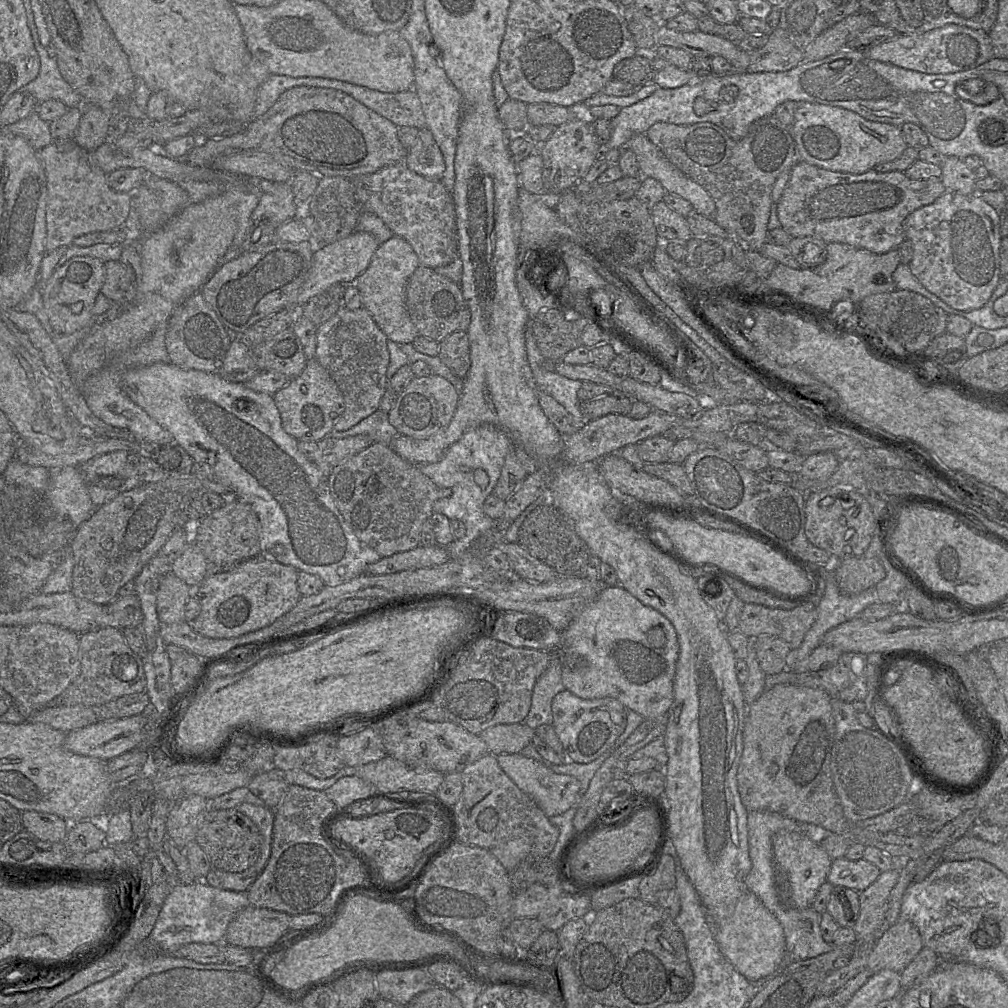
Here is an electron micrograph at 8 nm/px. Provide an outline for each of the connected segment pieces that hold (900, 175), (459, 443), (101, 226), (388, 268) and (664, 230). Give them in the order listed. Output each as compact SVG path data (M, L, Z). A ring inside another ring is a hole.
M799 160L792 168L790 179L777 203L777 214L781 227L794 237L813 237L828 244L831 242L839 242L854 248L865 249L875 254L884 254L893 249L899 248L904 241L904 221L915 210L925 205L933 203L937 198L946 193L948 190L943 184L941 178L928 179L910 179L902 171L877 172L874 169L866 171L862 174L843 173L838 171L831 171L812 165L805 161Z
M485 424L465 431L453 443L436 463L418 464L420 471L430 478L439 488L450 489L447 497L438 499L433 505L433 512L440 513L450 520L459 520L466 528L465 535L455 539L446 546L451 558L467 551L483 534L497 526L497 522L488 517L483 511L485 499L492 494L504 465L506 456L514 449L514 442L502 429ZM482 469L487 473L488 484L481 488L474 481L474 471Z
M53 142L36 152L47 180L46 253L73 245L77 237L122 227L132 207L131 193L112 190L107 175L88 161L86 150L76 146L70 151L60 151Z
M393 235L378 246L368 267L355 281L362 306L368 310L386 337L398 344L412 343L419 335L404 302L407 281L419 265L419 259L411 245L402 237Z
M663 200L650 210L661 242L682 241L687 243L693 234L686 217L672 210Z

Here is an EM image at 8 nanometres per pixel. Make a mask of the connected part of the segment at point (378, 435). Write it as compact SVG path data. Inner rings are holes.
M378 409L351 428L341 431L332 429L327 436L344 438L355 435L367 435L373 442L389 446L390 442L400 434L396 428L390 424L387 413Z

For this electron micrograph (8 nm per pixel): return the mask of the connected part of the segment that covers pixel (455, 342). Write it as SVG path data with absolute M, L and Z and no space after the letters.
M455 331L440 341L438 357L454 375L464 379L470 368L467 332Z

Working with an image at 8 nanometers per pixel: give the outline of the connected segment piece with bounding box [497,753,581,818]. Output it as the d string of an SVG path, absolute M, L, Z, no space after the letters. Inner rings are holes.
M520 753L500 754L497 756L497 762L517 787L528 795L548 818L561 815L571 807L578 805L581 784L574 776L558 774L544 763L527 758Z

